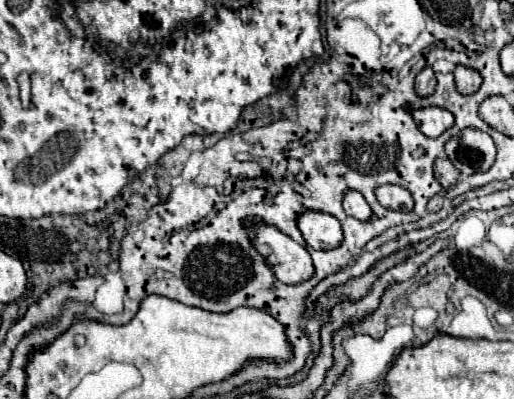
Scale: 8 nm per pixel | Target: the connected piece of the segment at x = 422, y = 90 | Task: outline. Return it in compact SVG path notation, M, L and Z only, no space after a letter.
M425 67L425 69L417 75L417 79L415 79L415 91L417 91L419 95L431 95L433 89L435 89L435 83L437 83L435 71L433 71L431 67Z

